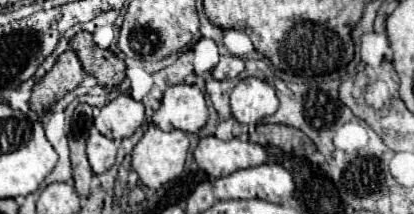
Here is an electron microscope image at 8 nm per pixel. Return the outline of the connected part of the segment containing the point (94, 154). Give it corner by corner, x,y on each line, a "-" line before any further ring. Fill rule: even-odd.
91,129
91,135
87,139
87,157
91,163
93,173
105,173
113,167
117,155
117,145
101,135
97,129

